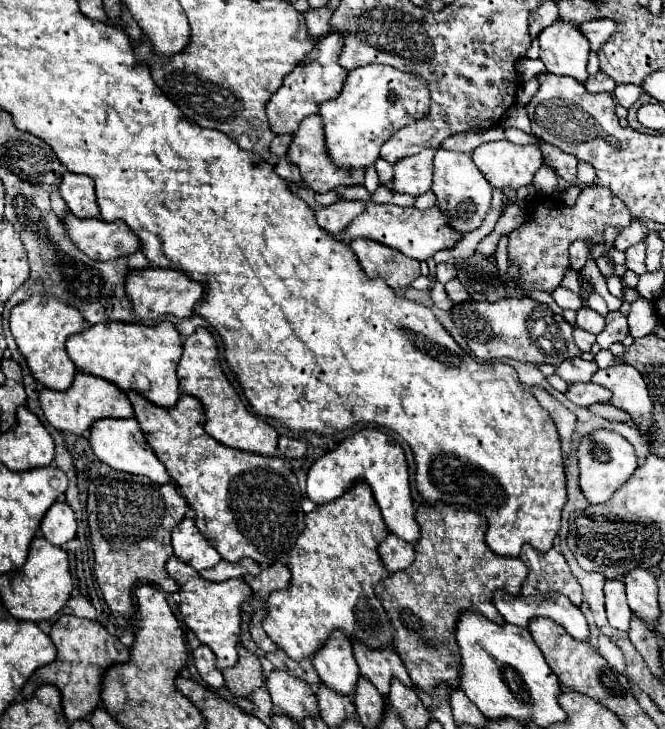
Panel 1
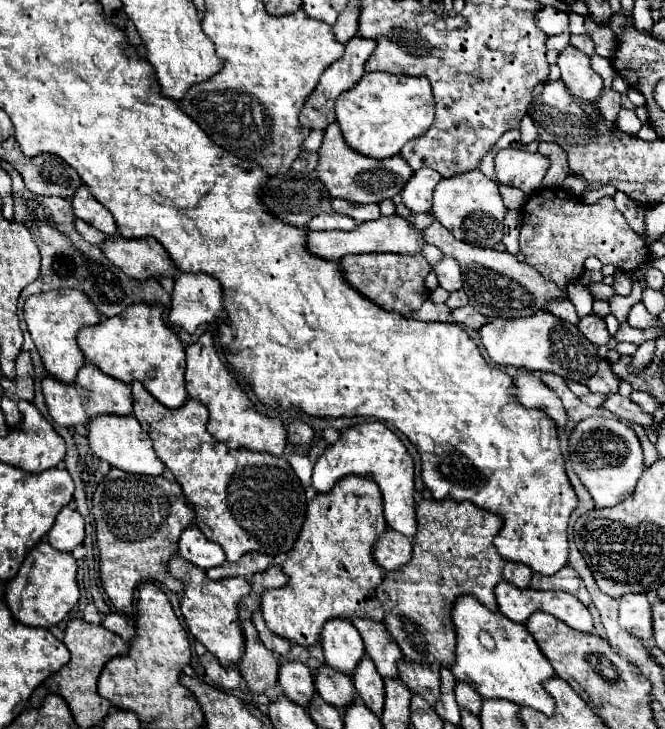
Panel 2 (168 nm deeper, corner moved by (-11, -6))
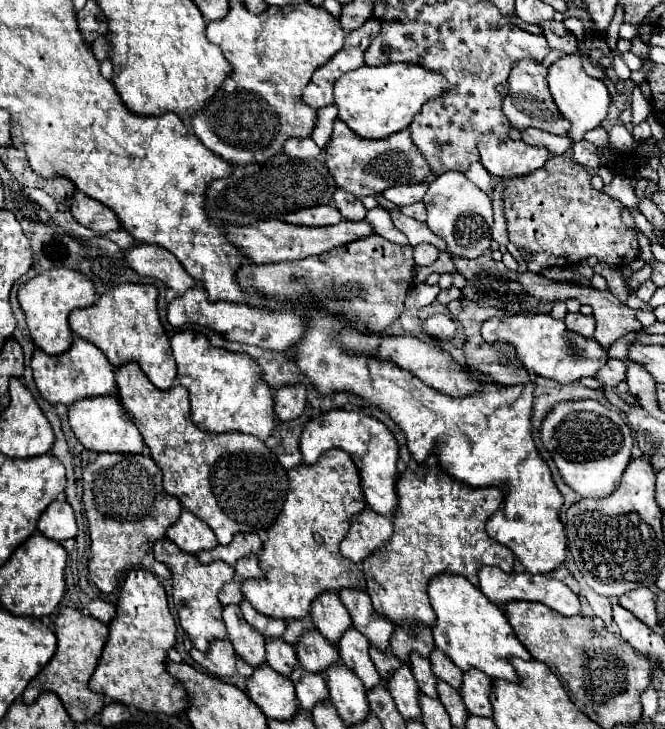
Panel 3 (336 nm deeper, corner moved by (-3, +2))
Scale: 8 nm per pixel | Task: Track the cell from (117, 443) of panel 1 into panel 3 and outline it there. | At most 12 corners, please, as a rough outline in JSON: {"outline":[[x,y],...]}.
{"outline":[[116,395],[68,409],[80,443],[96,453],[144,453]]}

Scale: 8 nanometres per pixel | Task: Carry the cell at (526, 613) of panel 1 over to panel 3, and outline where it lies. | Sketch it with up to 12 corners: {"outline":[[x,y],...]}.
{"outline":[[478,573],[480,591],[498,607],[540,601],[580,615],[580,601],[548,575]]}

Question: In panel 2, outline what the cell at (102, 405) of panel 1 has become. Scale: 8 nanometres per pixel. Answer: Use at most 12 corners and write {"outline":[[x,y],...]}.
{"outline":[[84,365],[74,383],[42,381],[64,427],[130,415],[130,385]]}

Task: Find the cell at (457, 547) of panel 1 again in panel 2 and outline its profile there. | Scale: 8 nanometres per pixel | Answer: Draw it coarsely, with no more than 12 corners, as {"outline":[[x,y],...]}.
{"outline":[[470,501],[416,505],[412,559],[376,589],[412,661],[452,665],[454,599],[498,611],[532,569]]}

